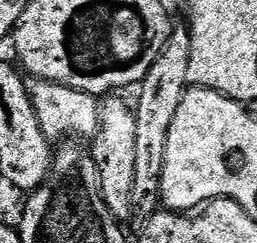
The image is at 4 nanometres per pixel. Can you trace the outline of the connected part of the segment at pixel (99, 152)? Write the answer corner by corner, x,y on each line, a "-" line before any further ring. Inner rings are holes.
110,94
100,101
99,123
91,151
95,166
101,175
103,202
107,202
107,210
111,210
114,218
125,222
132,214
135,185
136,114
130,102
128,104
119,97
120,95

